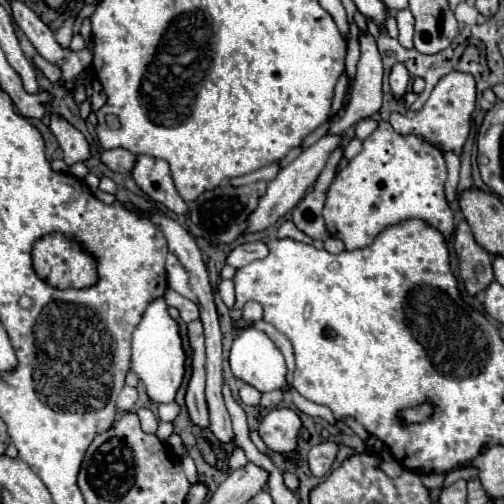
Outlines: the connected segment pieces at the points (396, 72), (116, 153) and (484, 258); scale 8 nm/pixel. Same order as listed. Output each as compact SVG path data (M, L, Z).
M396 63L396 65L392 67L392 73L390 73L392 93L394 93L394 95L404 95L404 93L406 93L406 85L408 85L408 71L404 69L404 65Z
M110 149L110 151L102 151L100 161L102 161L108 169L112 169L112 171L128 173L128 171L132 171L132 167L134 167L136 155L130 153L130 151L126 151L126 149Z
M460 221L456 227L454 251L460 265L460 277L464 281L468 295L482 293L494 281L492 259L490 253L476 243L466 221Z

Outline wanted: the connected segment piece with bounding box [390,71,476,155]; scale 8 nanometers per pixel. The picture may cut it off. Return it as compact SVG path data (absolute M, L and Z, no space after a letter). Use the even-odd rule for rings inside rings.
M452 71L450 75L446 75L438 81L438 85L434 87L434 91L422 111L414 113L414 115L402 115L402 113L394 111L390 115L390 125L398 133L414 133L414 135L426 139L428 143L442 147L444 151L456 151L460 155L462 145L470 131L470 115L474 111L474 105L476 105L476 85L474 85L472 75Z

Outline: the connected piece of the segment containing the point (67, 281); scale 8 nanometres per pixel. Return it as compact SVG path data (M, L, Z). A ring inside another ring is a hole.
M48 233L40 237L32 249L32 263L36 275L56 289L88 289L98 281L96 257L92 257L80 241L74 241L62 233Z

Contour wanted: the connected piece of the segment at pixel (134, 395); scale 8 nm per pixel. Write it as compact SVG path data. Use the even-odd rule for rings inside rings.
M126 385L126 387L122 389L122 393L118 395L118 401L116 401L118 411L130 411L130 409L134 407L136 399L138 399L138 391L136 391L136 387L128 387L128 385Z

